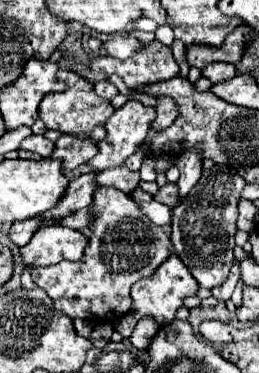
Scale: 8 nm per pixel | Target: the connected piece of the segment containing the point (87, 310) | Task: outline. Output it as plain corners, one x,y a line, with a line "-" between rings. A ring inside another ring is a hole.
100,187
94,193
92,203
96,205
96,211
94,211
96,221
90,227
94,231
94,235
88,239
84,257
76,263
34,267
34,269
30,269
30,273
32,273
34,283
38,287
42,287
48,293
48,297
54,301
56,311
68,315
70,319
76,319
76,317
88,319
88,321
105,319
112,323
112,315
120,317
132,308
133,302
130,295
132,285
138,279
150,277
174,253
174,247
170,243
170,227
154,227
154,223
150,223
150,219
146,219
146,215
142,215
142,211
136,207
136,203
130,199
130,195
126,195
124,191
118,191
116,187

